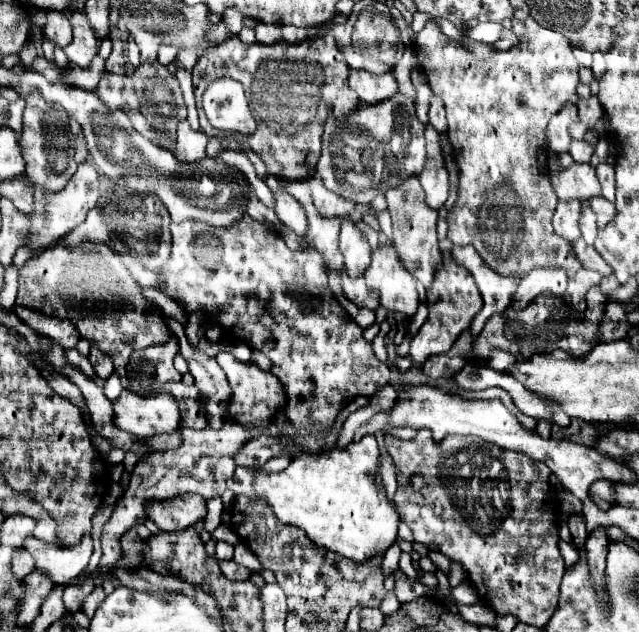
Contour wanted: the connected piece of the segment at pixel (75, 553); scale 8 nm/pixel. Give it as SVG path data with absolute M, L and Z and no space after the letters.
M85 535L79 545L65 551L57 551L57 545L31 539L29 551L35 557L35 567L45 569L45 573L49 573L57 585L67 585L85 571L91 557L91 537Z

